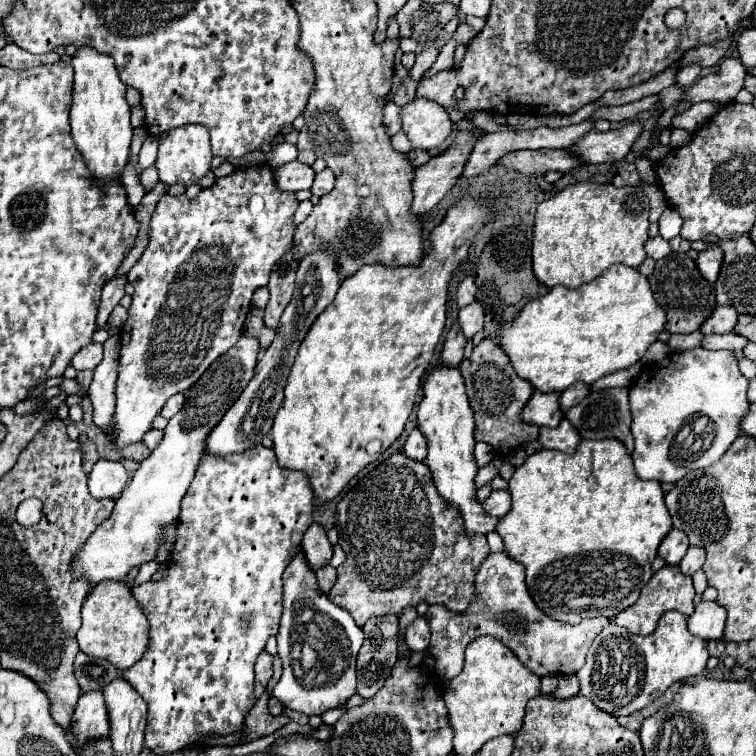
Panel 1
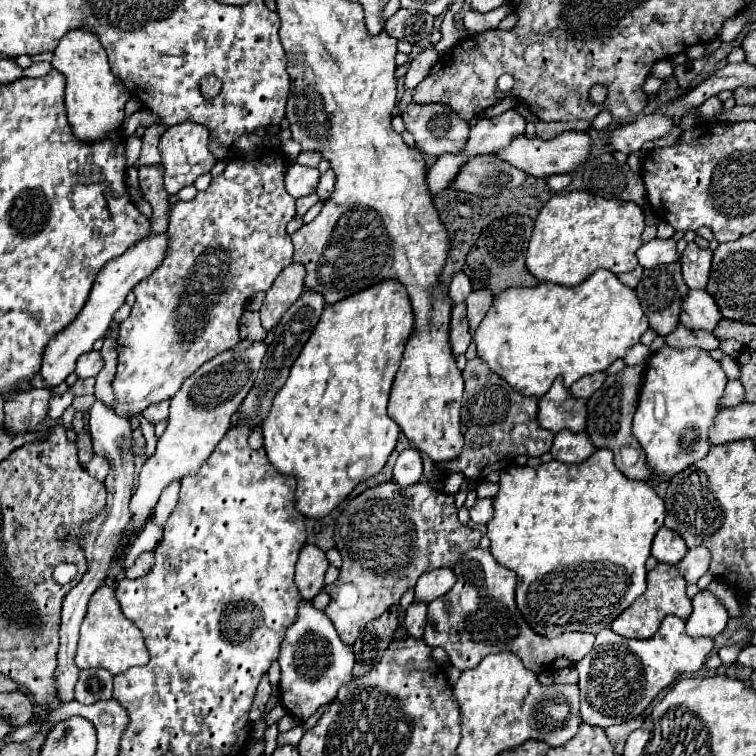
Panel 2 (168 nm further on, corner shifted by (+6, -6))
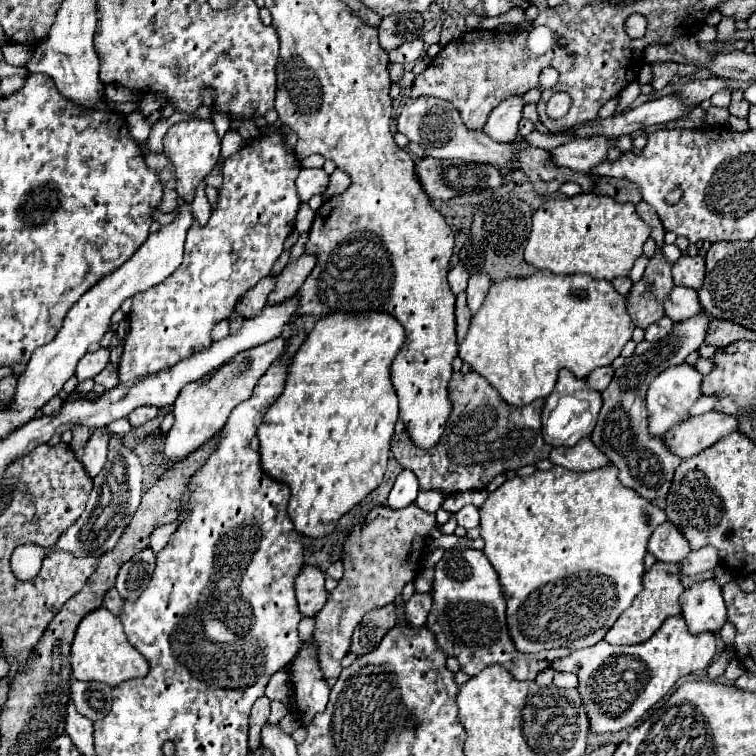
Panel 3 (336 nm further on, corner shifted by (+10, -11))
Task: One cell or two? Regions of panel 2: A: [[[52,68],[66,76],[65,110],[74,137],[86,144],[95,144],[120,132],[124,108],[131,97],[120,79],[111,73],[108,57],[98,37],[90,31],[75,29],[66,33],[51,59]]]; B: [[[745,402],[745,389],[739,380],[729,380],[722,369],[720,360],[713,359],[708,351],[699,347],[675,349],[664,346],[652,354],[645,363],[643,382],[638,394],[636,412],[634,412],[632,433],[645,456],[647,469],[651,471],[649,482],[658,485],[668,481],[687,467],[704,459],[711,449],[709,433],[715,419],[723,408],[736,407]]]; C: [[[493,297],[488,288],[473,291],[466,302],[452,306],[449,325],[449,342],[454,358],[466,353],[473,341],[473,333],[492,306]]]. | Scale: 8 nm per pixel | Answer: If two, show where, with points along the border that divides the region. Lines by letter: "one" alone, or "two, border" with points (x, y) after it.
A: one
B: two, border (728, 379), (720, 400), (720, 404), (723, 407)
C: two, border (465, 302), (468, 329), (472, 334)

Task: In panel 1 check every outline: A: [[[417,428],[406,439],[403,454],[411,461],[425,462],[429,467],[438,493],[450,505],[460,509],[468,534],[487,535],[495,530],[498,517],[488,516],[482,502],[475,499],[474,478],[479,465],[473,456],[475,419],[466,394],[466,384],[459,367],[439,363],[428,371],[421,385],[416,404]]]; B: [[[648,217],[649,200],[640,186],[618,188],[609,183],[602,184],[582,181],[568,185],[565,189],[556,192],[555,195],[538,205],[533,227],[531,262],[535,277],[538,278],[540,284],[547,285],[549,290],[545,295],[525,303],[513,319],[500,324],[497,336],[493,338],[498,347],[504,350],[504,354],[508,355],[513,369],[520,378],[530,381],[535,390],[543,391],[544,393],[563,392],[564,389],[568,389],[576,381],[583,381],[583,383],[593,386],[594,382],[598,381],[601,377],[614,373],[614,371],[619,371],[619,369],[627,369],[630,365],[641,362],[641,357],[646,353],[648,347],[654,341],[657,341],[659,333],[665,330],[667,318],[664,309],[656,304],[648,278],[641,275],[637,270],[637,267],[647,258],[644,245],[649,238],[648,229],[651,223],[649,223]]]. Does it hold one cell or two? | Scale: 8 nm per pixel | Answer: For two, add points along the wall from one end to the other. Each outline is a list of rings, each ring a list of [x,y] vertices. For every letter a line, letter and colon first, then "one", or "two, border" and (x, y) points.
A: two, border (417, 427), (426, 443), (425, 461)
B: two, border (636, 268), (615, 263), (580, 286), (556, 284), (549, 288)

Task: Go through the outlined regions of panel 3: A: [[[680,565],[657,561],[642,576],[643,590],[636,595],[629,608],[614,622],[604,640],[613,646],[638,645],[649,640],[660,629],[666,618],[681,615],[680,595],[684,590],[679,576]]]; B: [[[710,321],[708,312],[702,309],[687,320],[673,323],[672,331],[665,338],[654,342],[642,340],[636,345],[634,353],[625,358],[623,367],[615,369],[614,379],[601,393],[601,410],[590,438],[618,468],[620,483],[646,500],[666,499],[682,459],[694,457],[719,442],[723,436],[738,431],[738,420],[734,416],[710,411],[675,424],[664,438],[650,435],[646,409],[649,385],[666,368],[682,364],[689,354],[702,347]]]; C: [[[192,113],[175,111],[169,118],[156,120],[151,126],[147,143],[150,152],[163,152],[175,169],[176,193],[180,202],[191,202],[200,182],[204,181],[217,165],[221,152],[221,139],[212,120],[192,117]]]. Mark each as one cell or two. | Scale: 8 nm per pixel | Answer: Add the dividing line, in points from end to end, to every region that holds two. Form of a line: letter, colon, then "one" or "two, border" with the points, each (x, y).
A: one
B: two, border (664, 438), (664, 444), (681, 459)
C: two, border (187, 118), (175, 122), (165, 132), (162, 139), (163, 151)

